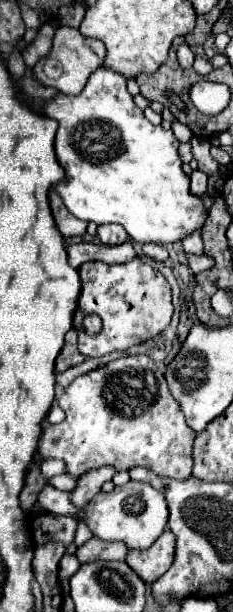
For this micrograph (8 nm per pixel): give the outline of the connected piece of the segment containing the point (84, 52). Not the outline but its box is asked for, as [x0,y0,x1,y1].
[33,26,107,96]

